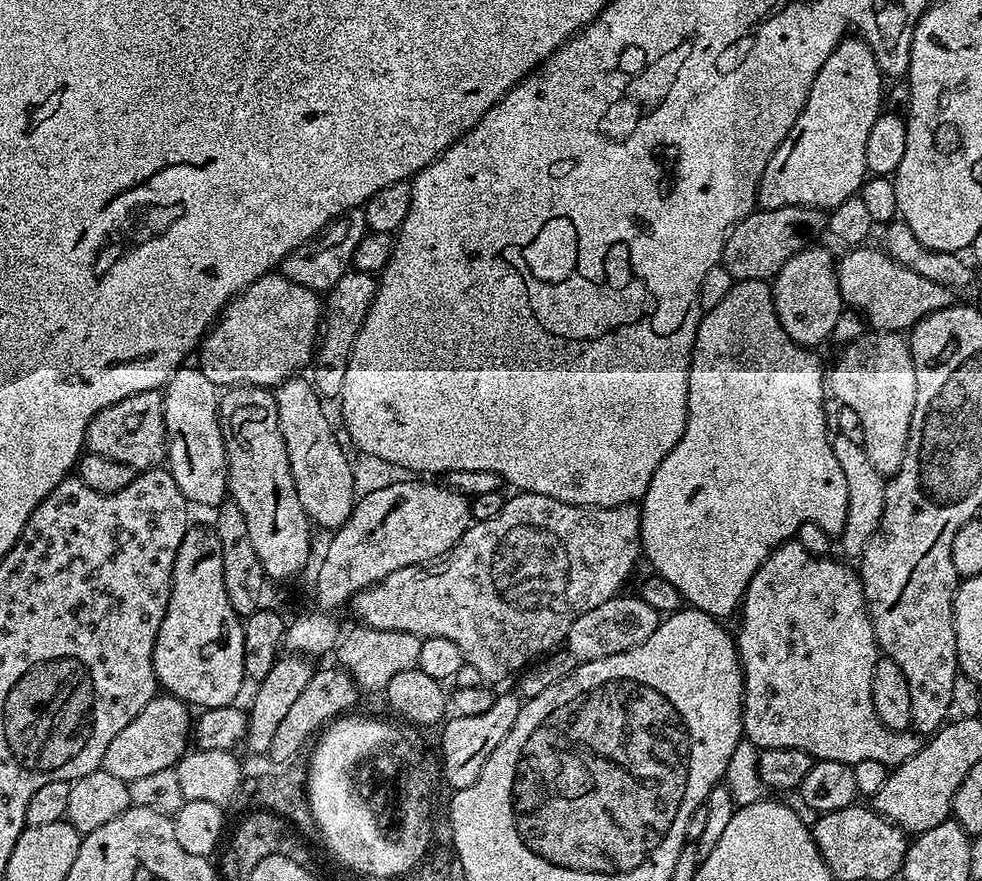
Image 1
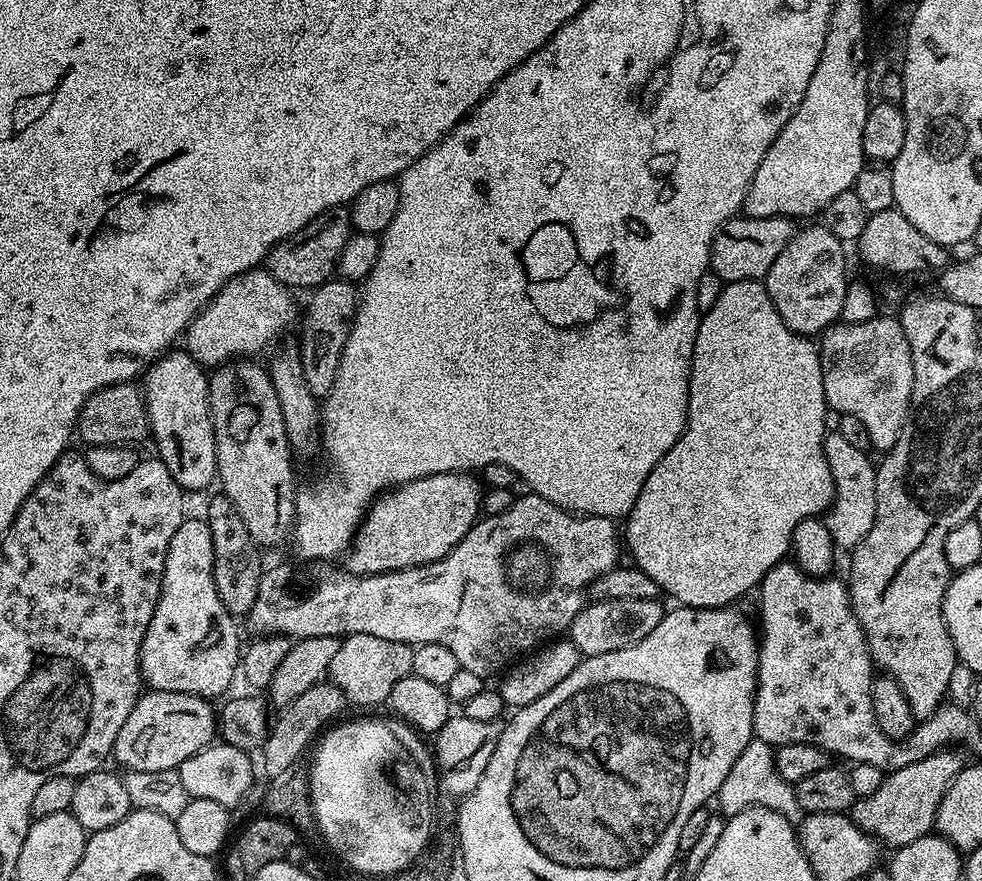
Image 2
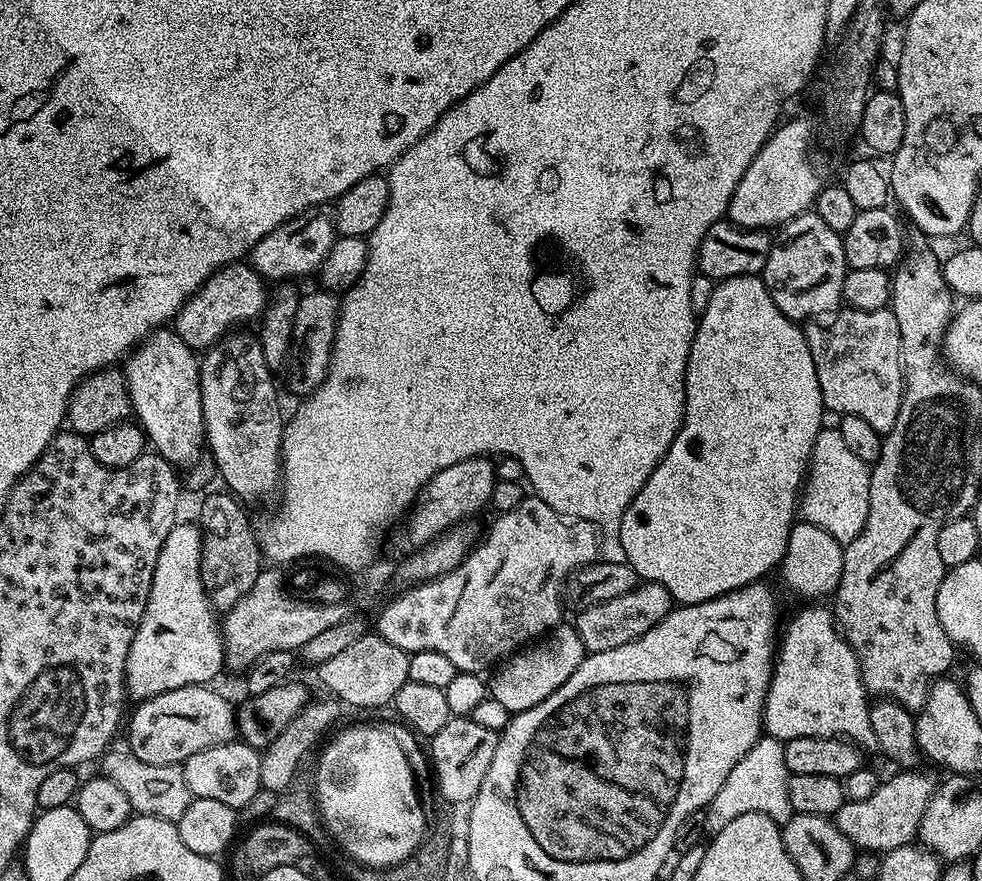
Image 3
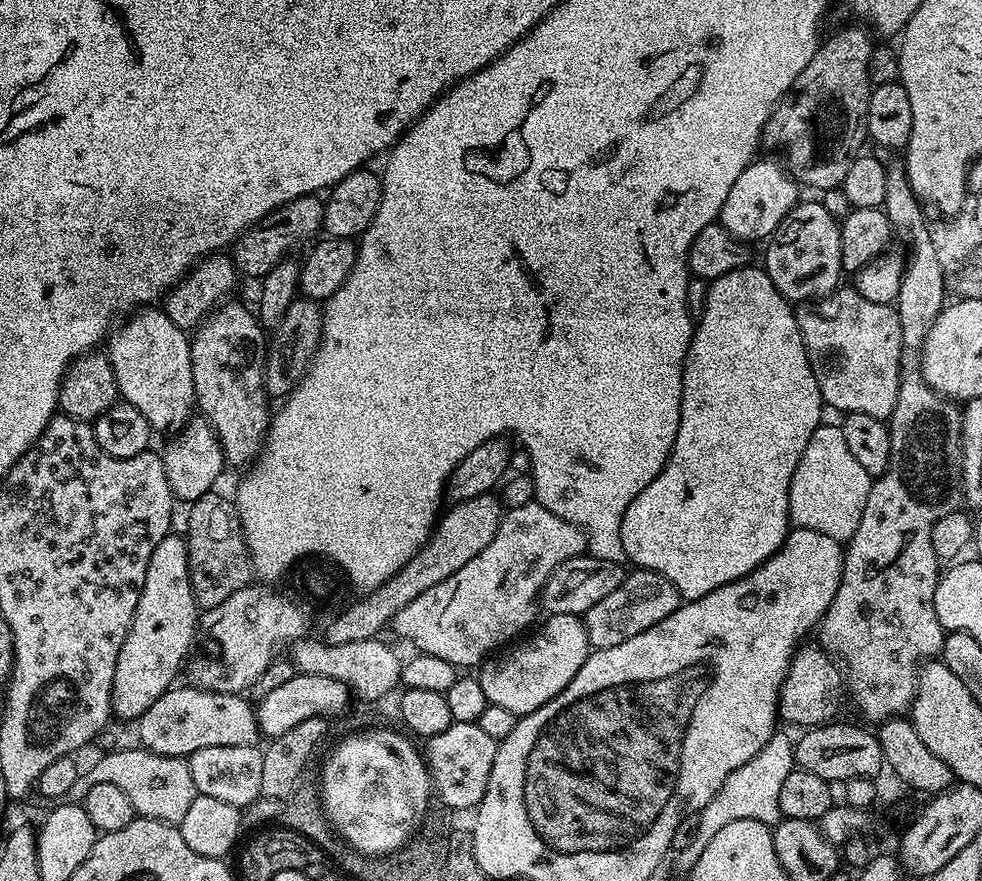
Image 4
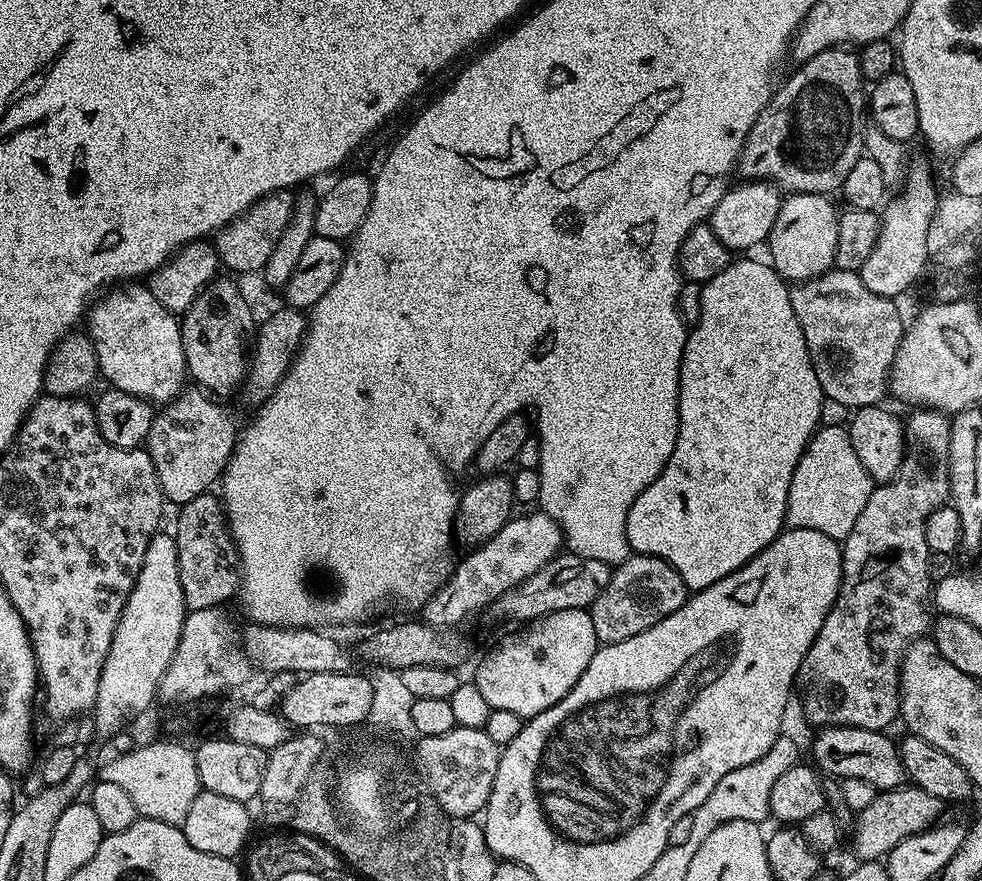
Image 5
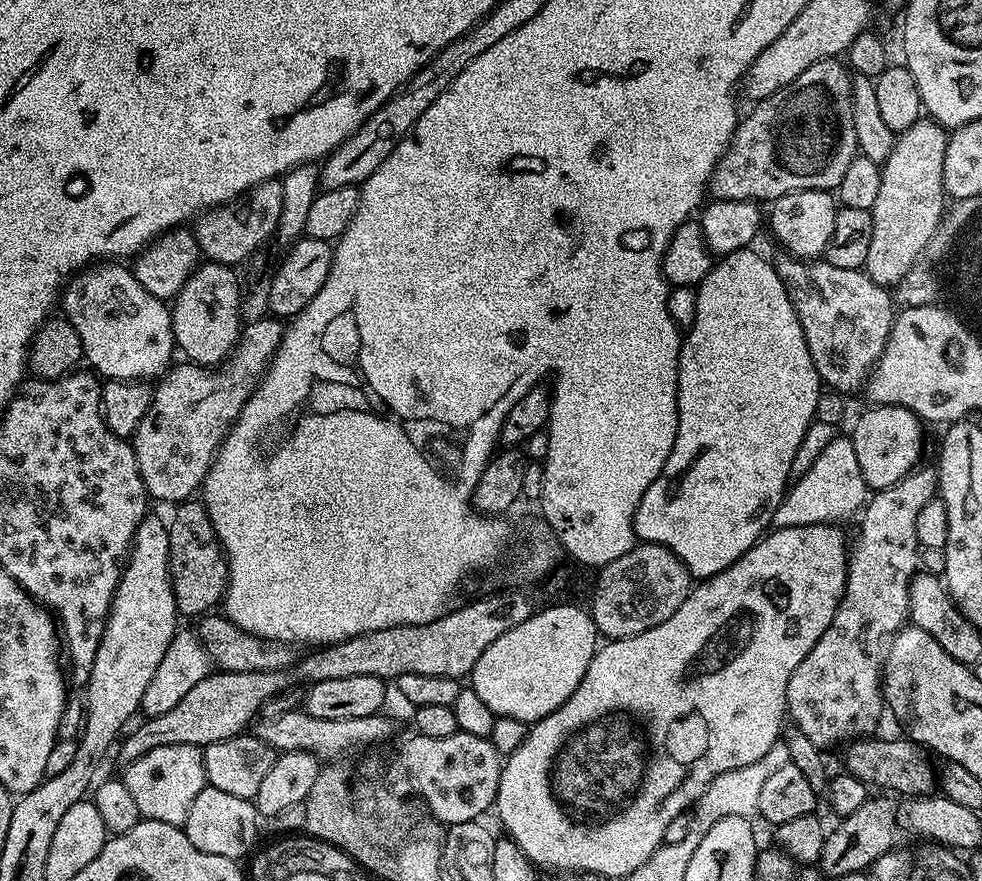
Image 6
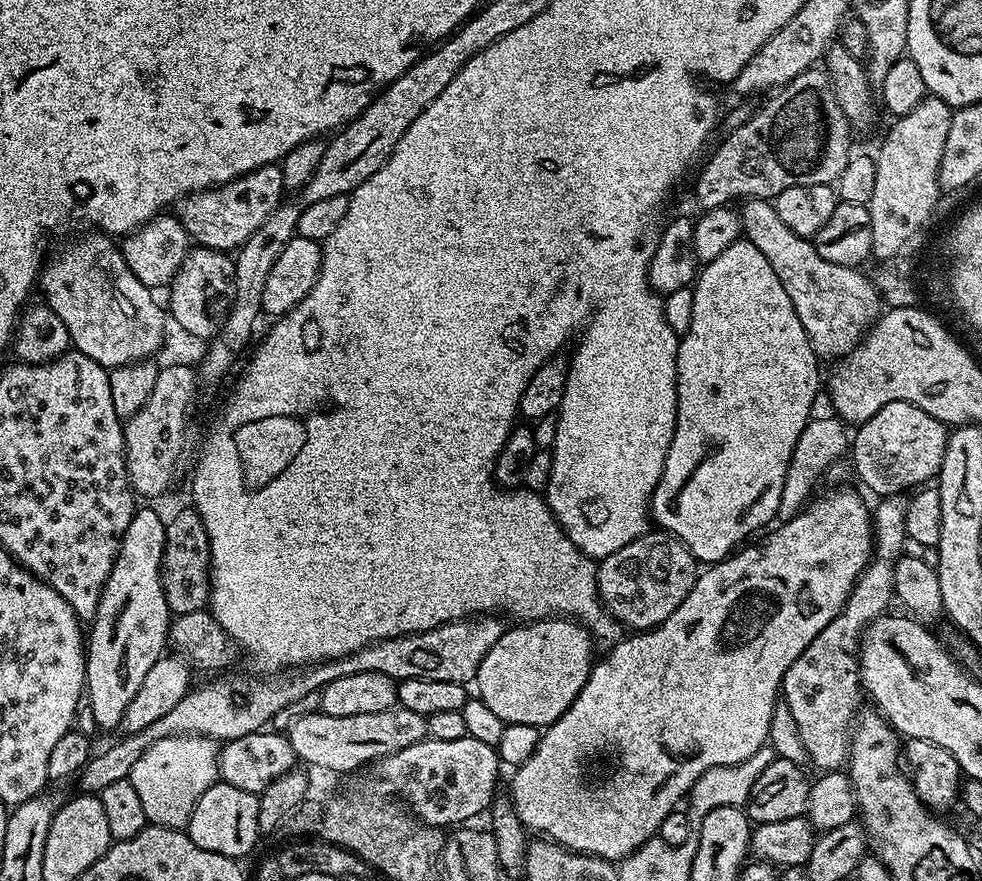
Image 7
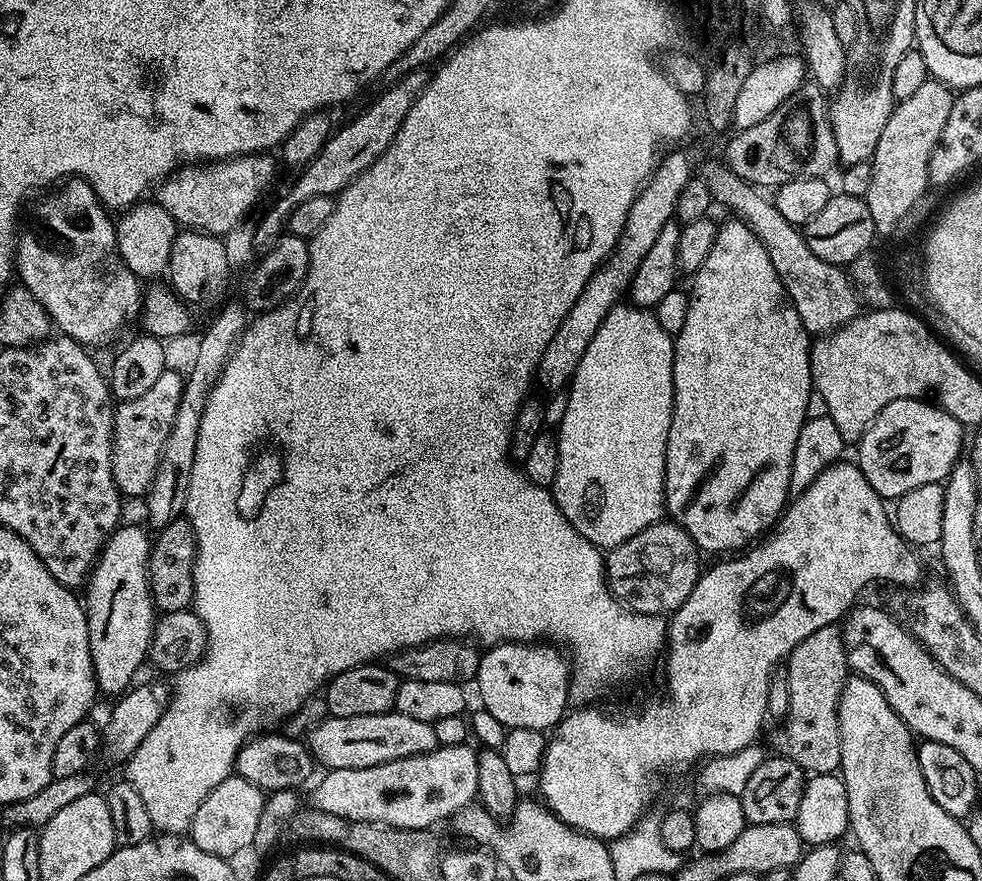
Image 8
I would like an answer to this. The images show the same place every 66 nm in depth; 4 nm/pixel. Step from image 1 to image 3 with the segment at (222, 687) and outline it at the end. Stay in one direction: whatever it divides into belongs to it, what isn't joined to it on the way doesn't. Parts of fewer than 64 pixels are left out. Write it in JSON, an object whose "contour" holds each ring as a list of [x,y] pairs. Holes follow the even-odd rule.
{"contour":[[[177,522],[170,530],[170,534],[166,534],[166,542],[162,542],[162,554],[158,554],[158,562],[154,566],[154,582],[150,586],[150,594],[146,602],[146,610],[142,614],[139,624],[136,626],[134,634],[134,642],[130,642],[130,654],[126,660],[126,674],[124,675],[124,686],[129,697],[132,696],[136,702],[152,699],[156,695],[166,694],[167,691],[177,690],[178,687],[190,686],[191,684],[211,685],[212,679],[226,668],[226,640],[222,635],[222,624],[218,619],[218,613],[213,608],[206,590],[202,586],[202,534],[199,527],[195,523],[184,524]]]}

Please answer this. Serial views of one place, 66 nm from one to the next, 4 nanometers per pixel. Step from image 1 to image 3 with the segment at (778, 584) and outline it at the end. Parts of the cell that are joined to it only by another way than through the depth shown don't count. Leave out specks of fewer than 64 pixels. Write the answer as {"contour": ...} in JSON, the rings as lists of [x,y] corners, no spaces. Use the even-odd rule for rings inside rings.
{"contour":[[[812,602],[804,608],[792,621],[788,624],[788,629],[783,629],[782,635],[778,640],[778,655],[774,660],[774,667],[772,670],[772,681],[768,687],[768,693],[766,694],[766,702],[764,703],[764,722],[762,725],[763,731],[767,735],[773,736],[775,740],[793,740],[794,738],[830,738],[831,736],[839,736],[841,738],[847,738],[852,741],[853,744],[859,746],[861,749],[870,750],[876,748],[876,739],[874,738],[874,730],[870,730],[870,714],[868,709],[870,707],[870,700],[863,691],[856,692],[856,684],[858,688],[858,664],[855,659],[849,658],[847,655],[835,656],[834,653],[828,652],[824,656],[824,636],[828,636],[834,632],[834,612],[831,607],[823,608],[823,603]]]}

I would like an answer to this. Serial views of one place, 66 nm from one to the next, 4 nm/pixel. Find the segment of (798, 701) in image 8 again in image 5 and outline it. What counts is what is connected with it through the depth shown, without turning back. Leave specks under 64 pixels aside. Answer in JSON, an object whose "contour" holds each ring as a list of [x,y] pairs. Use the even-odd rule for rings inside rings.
{"contour":[[[920,408],[912,412],[903,421],[904,426],[904,456],[900,460],[900,467],[891,480],[886,480],[875,485],[870,494],[869,501],[862,509],[854,524],[853,532],[842,541],[842,578],[838,598],[826,618],[822,622],[822,630],[818,630],[818,638],[810,646],[810,650],[804,659],[804,665],[800,667],[799,683],[804,683],[804,716],[815,726],[843,726],[845,728],[865,728],[875,732],[884,732],[887,724],[894,721],[900,714],[900,662],[905,652],[912,647],[917,638],[923,637],[924,632],[929,631],[928,608],[930,612],[930,593],[934,588],[934,576],[928,573],[928,559],[930,553],[926,546],[926,518],[935,508],[941,508],[950,500],[950,478],[948,477],[948,459],[950,458],[950,430],[951,419],[943,412],[937,412],[935,408]]]}

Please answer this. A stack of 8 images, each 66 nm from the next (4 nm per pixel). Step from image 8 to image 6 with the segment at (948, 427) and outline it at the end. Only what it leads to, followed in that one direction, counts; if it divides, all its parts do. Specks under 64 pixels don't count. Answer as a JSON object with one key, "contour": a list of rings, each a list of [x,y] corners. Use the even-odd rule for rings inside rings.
{"contour":[[[882,404],[869,409],[869,412],[857,418],[850,439],[867,487],[879,490],[894,486],[894,482],[908,475],[921,463],[920,451],[924,448],[925,425],[920,417],[900,404]]]}

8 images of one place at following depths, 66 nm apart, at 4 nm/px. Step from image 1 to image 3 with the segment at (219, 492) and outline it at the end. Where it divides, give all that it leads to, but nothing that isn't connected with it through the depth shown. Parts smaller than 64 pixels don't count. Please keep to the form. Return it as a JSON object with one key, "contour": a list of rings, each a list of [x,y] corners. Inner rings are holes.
{"contour":[[[165,326],[152,332],[127,357],[122,371],[128,383],[128,393],[132,399],[132,410],[149,445],[155,455],[177,470],[191,470],[201,463],[200,451],[205,451],[206,437],[202,418],[202,390],[200,389],[200,360],[197,353],[171,327]]]}

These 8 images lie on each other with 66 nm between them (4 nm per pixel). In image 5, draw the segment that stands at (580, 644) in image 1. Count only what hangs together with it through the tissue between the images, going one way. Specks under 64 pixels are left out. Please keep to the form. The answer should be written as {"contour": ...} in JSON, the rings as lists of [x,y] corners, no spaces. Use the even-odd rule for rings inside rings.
{"contour":[[[629,555],[612,568],[612,577],[602,594],[591,606],[594,634],[601,645],[626,642],[642,630],[650,630],[654,622],[662,622],[688,601],[690,589],[682,582],[682,574],[662,558]]]}

